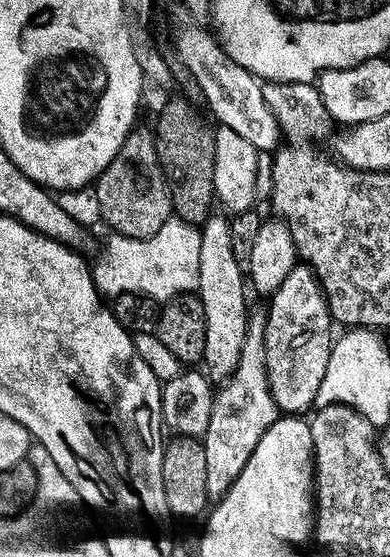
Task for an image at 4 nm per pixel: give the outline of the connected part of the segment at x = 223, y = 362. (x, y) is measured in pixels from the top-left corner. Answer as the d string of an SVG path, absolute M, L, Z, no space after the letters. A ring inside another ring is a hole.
M214 212L200 227L200 231L201 247L199 248L197 290L205 309L205 323L207 324L207 344L203 366L210 375L229 376L241 362L241 350L245 347L245 336L251 326L251 323L245 319L247 282L243 277L242 259L237 252L232 250L230 219L224 213Z

